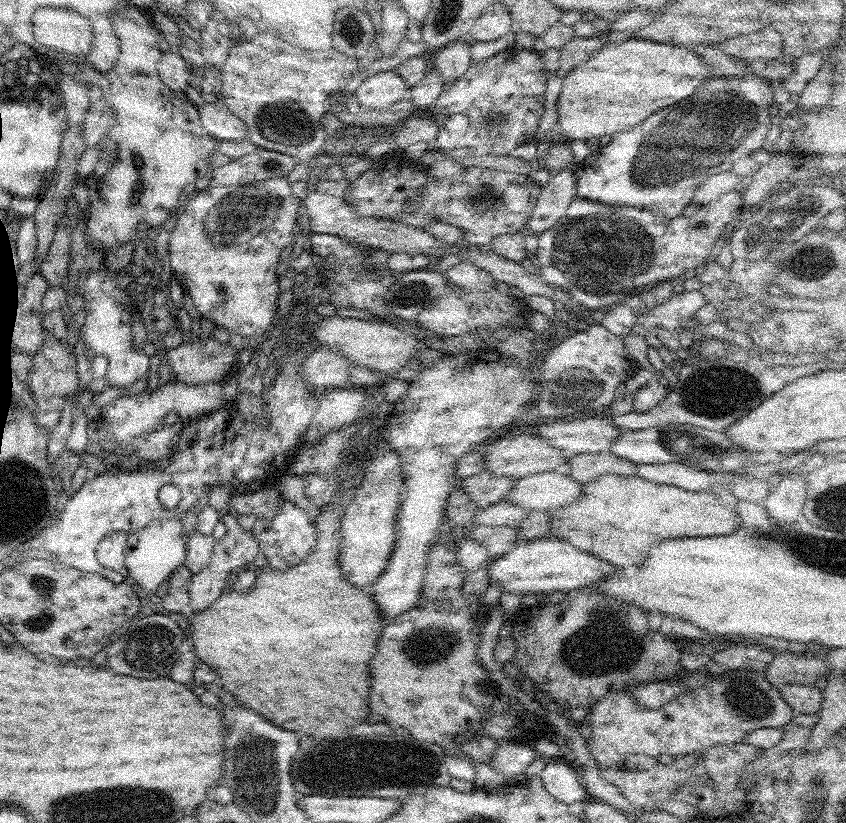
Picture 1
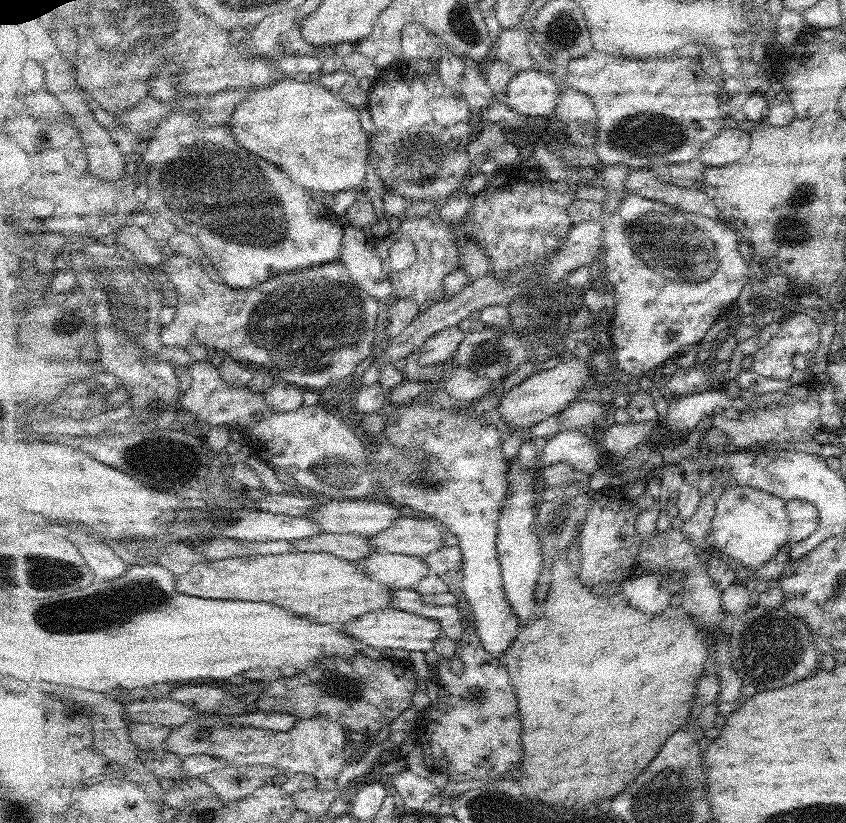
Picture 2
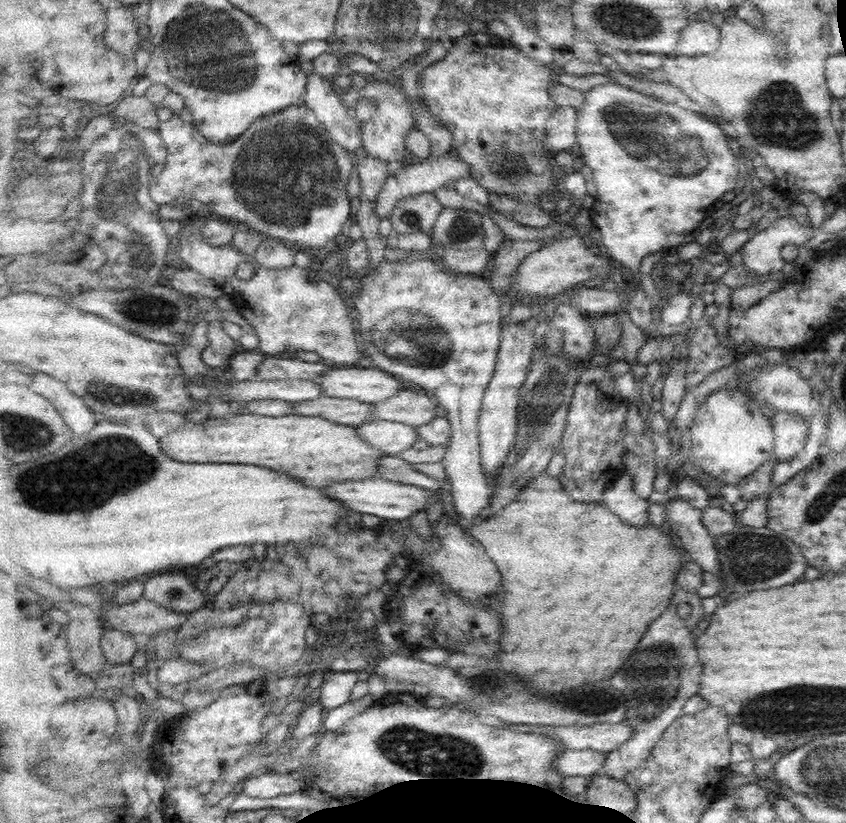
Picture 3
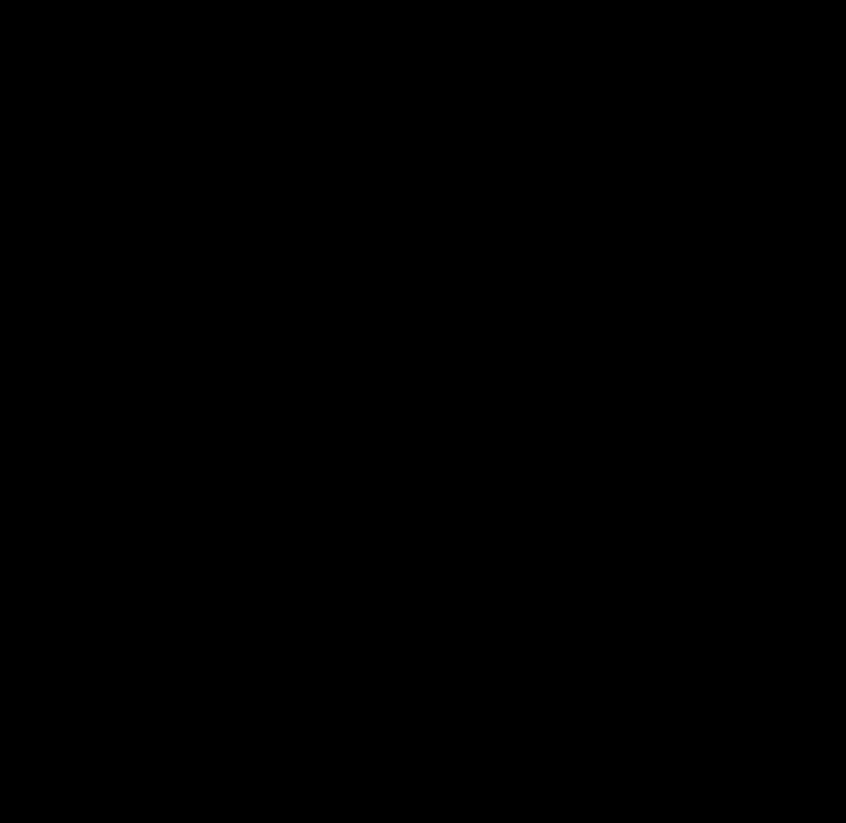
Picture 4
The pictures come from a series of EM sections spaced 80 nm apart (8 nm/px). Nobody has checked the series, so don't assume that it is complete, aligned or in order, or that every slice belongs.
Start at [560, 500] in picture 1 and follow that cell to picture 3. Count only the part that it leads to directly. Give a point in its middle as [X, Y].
[393, 438]

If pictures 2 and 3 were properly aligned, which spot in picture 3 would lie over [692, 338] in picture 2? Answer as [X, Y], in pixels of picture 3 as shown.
[683, 227]

